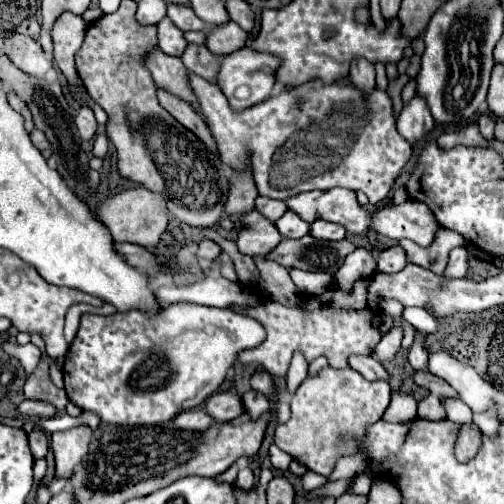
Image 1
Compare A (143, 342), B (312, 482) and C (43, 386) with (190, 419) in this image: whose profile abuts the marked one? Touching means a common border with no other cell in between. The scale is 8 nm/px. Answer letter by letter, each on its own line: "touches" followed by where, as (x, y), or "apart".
A: touches (185, 410)
B: apart
C: apart

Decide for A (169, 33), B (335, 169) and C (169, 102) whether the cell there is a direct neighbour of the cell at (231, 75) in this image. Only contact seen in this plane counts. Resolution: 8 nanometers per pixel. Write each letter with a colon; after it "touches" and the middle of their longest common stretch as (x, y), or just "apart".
A: apart
B: touches (246, 107)
C: apart

